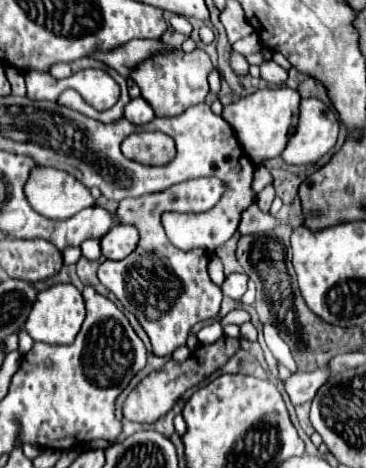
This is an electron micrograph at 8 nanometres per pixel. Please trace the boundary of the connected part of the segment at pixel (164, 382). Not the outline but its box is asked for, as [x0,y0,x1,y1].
[124,336,240,422]

